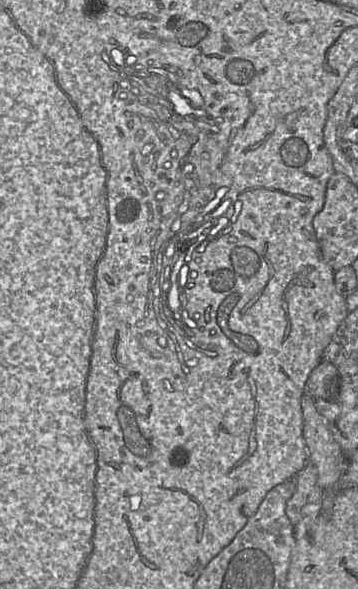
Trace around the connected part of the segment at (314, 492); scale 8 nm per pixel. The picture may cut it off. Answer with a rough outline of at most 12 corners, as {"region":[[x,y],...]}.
{"region":[[307,463],[295,476],[296,488],[286,502],[295,527],[304,509],[318,502],[323,489]]}

